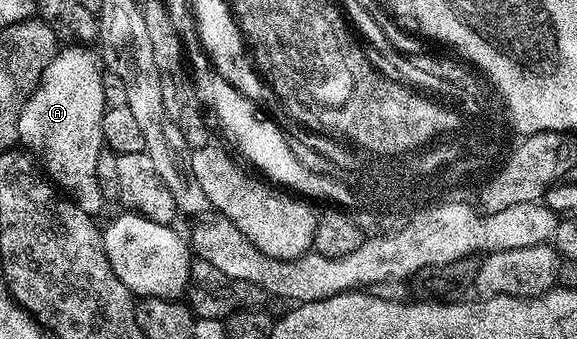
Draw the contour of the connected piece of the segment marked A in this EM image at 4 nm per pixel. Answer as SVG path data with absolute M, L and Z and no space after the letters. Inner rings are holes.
M68 45L61 48L55 60L48 66L38 87L32 92L18 121L19 144L39 162L43 172L67 194L76 206L93 215L99 214L99 209L105 208L106 205L102 191L98 187L96 174L98 155L100 150L105 148L100 126L106 108L102 99L101 72L101 58L91 48L80 45Z

